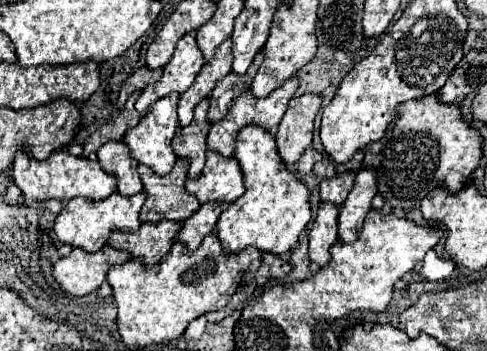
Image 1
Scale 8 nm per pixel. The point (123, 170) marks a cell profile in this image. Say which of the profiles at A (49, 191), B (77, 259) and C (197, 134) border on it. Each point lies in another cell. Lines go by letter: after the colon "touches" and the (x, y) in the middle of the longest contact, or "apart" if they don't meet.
A: touches (109, 173)
B: apart
C: apart

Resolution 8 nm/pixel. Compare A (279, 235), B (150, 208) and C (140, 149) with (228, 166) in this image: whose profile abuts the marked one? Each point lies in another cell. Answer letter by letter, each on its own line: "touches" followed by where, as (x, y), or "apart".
A: touches (242, 178)
B: touches (190, 193)
C: apart

